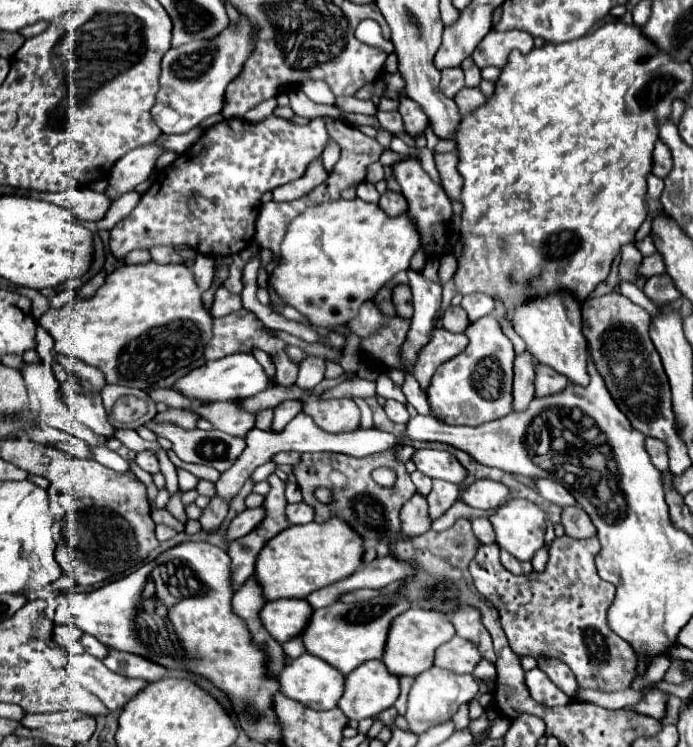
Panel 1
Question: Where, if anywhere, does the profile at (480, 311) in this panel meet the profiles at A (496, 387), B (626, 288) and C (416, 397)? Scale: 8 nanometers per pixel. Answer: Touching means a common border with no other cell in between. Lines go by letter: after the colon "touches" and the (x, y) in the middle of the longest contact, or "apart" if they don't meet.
A: touches (481, 316)
B: apart
C: apart

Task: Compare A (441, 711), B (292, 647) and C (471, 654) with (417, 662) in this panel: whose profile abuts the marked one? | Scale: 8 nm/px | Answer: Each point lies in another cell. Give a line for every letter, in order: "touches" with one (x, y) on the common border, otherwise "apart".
A: touches (423, 670)
B: apart
C: touches (439, 646)

